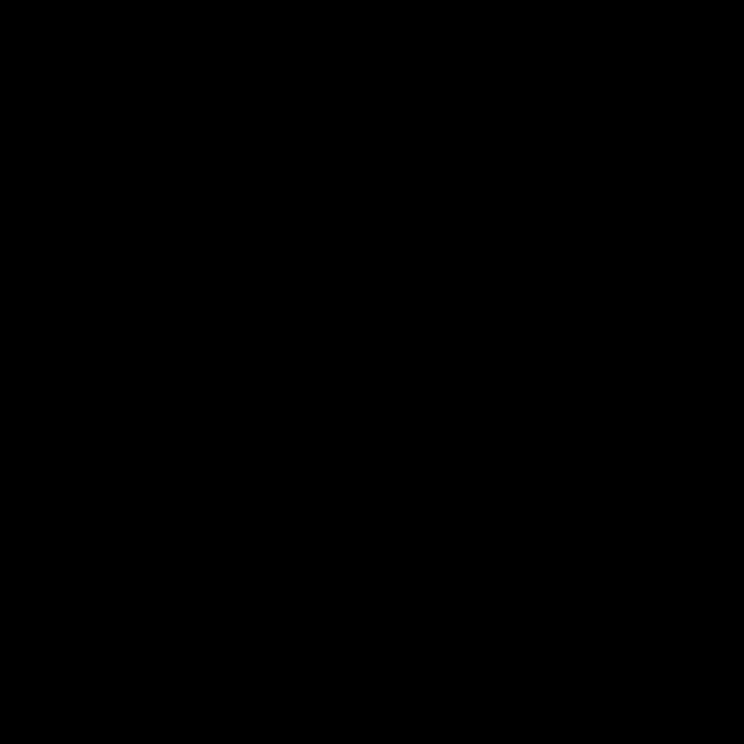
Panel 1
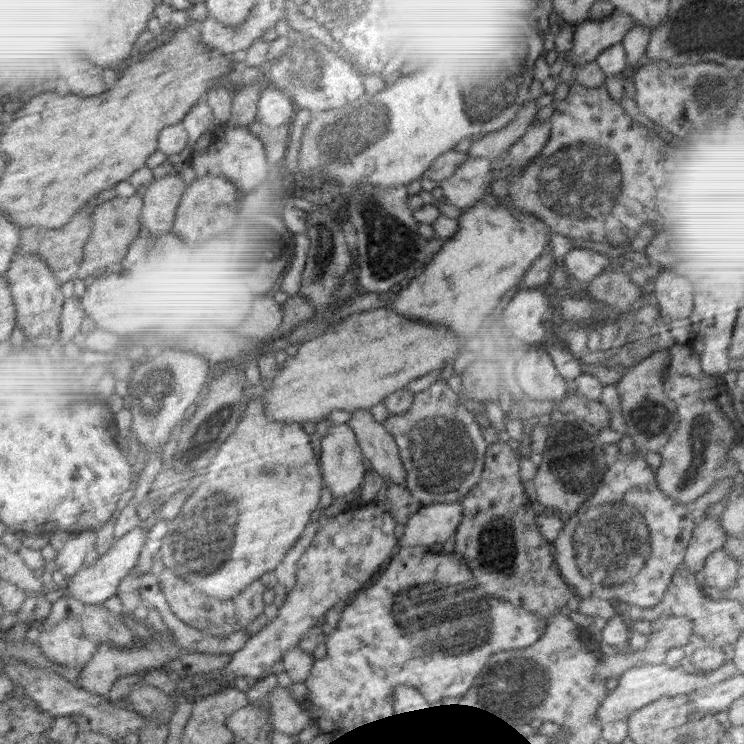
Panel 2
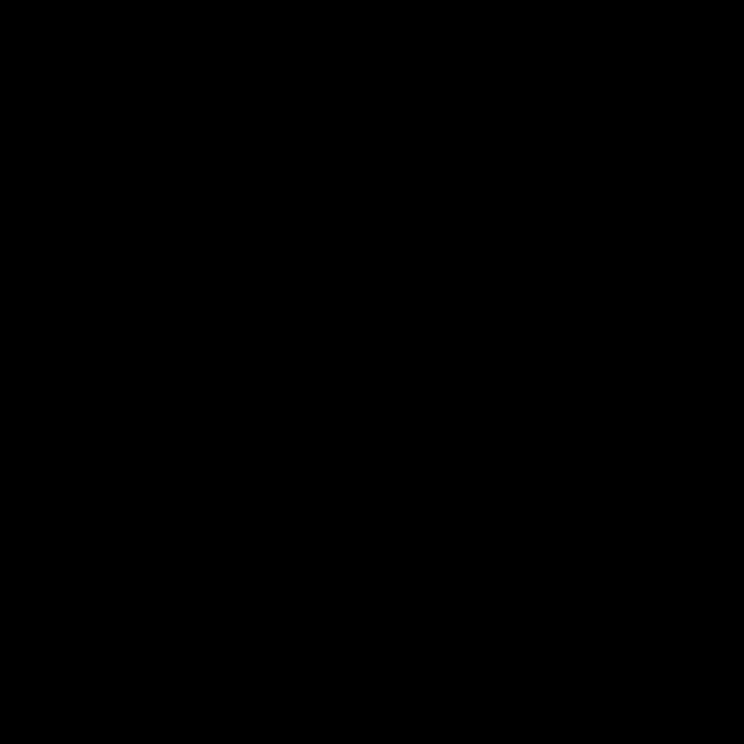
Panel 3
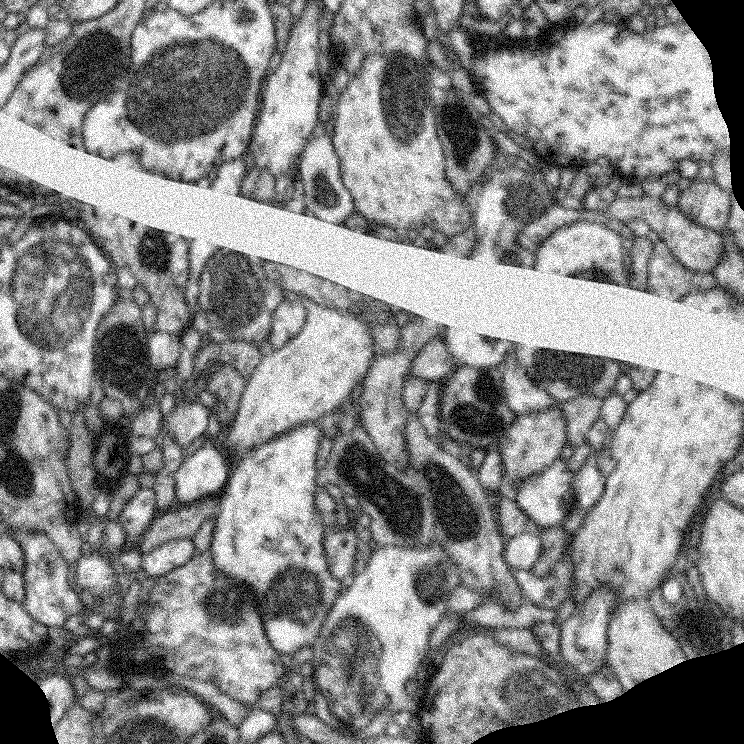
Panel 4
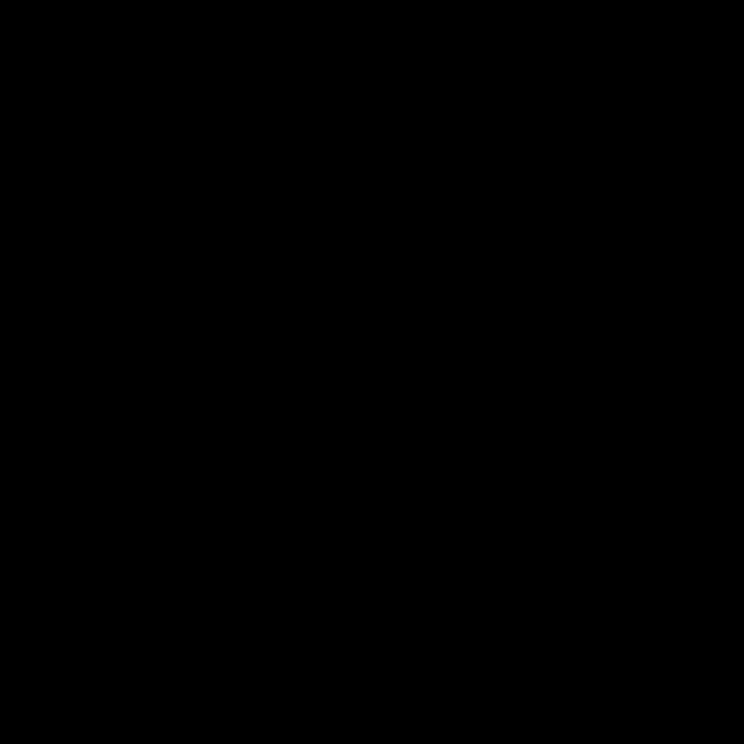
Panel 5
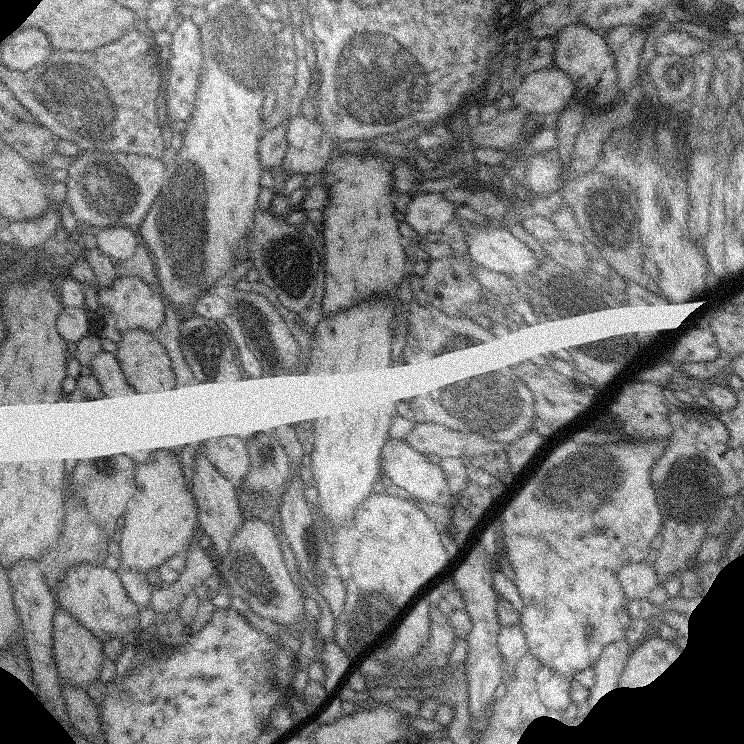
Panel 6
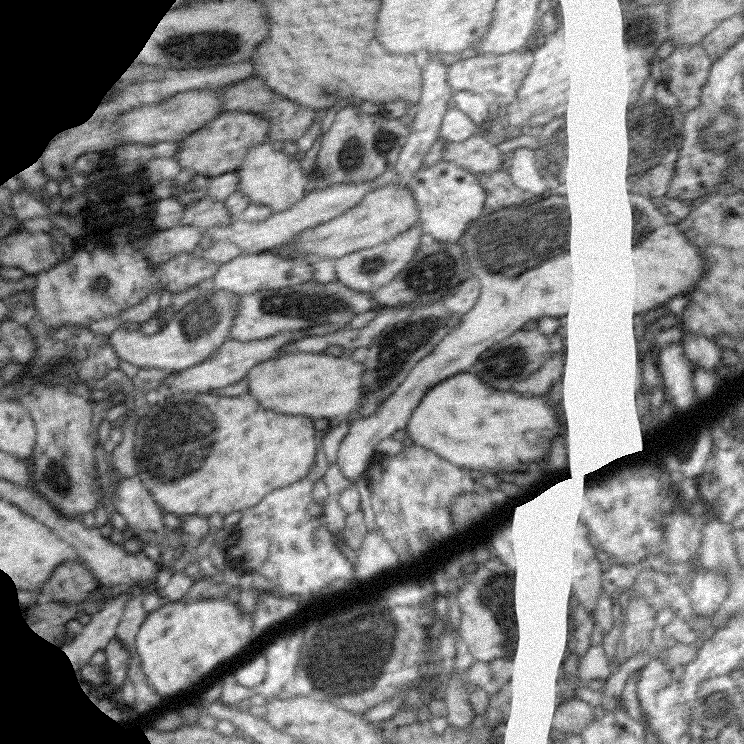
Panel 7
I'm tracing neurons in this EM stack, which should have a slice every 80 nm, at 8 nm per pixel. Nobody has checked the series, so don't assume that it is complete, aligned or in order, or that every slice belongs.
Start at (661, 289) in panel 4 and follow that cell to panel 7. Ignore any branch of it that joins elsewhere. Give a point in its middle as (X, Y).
(289, 121)

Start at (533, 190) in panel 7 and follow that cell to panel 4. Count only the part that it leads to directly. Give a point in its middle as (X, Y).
(520, 551)

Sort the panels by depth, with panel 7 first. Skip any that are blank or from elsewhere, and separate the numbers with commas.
7, 6, 2, 4

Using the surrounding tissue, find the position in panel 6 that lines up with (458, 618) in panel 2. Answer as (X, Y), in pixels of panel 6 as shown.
(592, 473)

